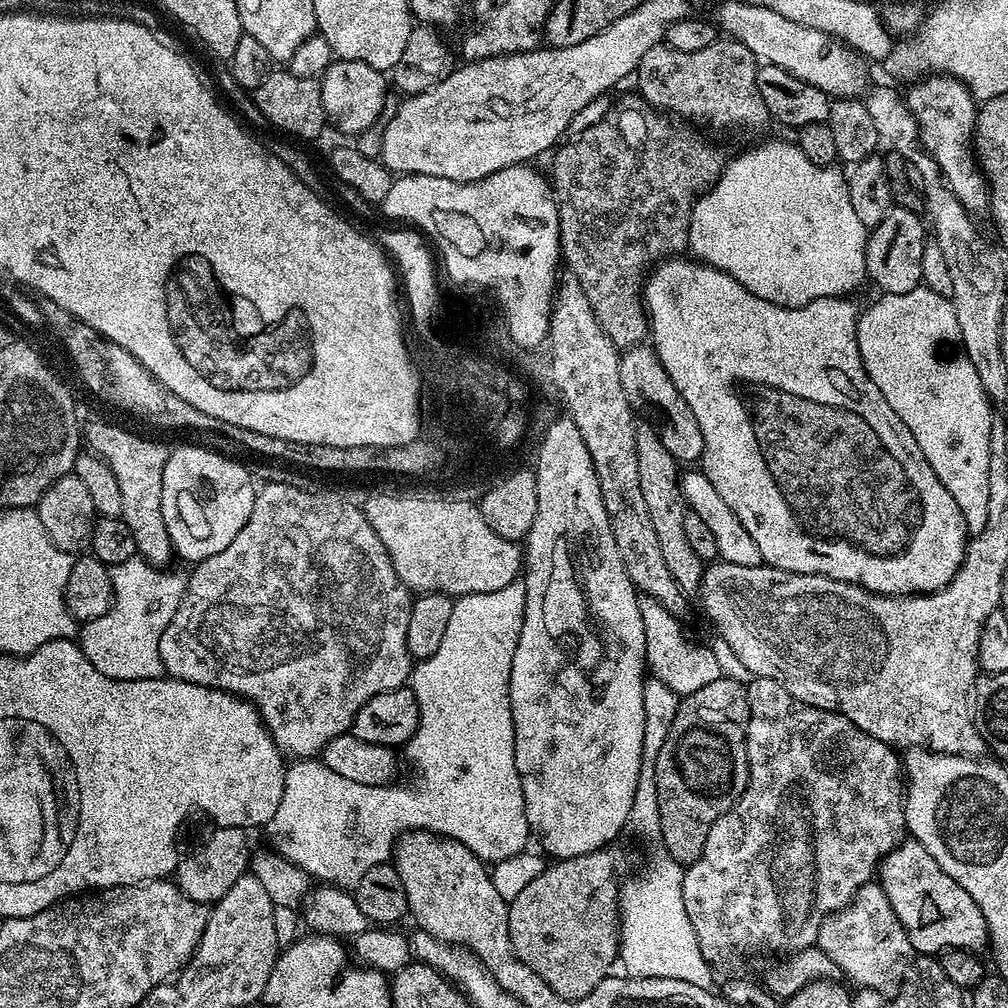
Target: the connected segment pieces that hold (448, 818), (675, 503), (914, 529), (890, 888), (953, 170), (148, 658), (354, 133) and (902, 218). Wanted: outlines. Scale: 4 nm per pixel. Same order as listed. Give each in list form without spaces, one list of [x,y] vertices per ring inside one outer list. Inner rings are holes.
[[[518,578],[510,586],[502,586],[502,590],[490,590],[482,594],[470,594],[461,596],[452,605],[450,622],[446,625],[446,634],[439,644],[438,650],[430,654],[428,660],[421,660],[412,669],[410,687],[414,698],[418,698],[418,710],[420,721],[418,730],[408,739],[406,751],[408,760],[420,771],[420,792],[412,788],[403,788],[397,782],[387,784],[359,784],[342,778],[342,774],[334,774],[319,759],[297,759],[287,765],[284,773],[284,785],[282,786],[282,802],[278,802],[278,814],[266,825],[269,845],[274,846],[275,851],[286,857],[294,866],[307,872],[313,881],[323,882],[328,886],[355,886],[362,874],[371,867],[389,863],[394,856],[394,845],[401,836],[411,833],[413,830],[423,830],[433,833],[441,838],[456,840],[462,846],[466,846],[479,860],[485,862],[497,862],[508,859],[525,851],[524,843],[530,840],[530,829],[526,818],[526,806],[522,794],[522,782],[518,778],[518,770],[514,762],[514,722],[510,714],[510,670],[514,662],[514,650],[518,646],[518,638],[522,634],[522,622],[524,621],[524,607],[526,606],[526,586],[523,579]]]
[[[640,424],[636,430],[636,449],[638,450],[638,482],[642,486],[642,498],[646,501],[646,510],[650,513],[650,523],[658,534],[658,546],[662,550],[662,558],[670,574],[674,574],[674,582],[686,594],[696,594],[700,591],[700,583],[704,577],[705,561],[694,554],[690,542],[686,539],[684,527],[684,513],[686,505],[684,493],[680,491],[681,477],[676,476],[678,462],[662,446],[660,435],[655,427],[648,424]]]
[[[669,258],[657,263],[642,285],[642,299],[650,321],[650,346],[658,354],[674,386],[678,386],[678,394],[686,398],[686,406],[694,410],[694,418],[698,418],[704,439],[704,476],[710,478],[722,502],[726,502],[734,514],[738,514],[738,522],[746,526],[750,538],[754,538],[754,546],[758,546],[761,561],[787,572],[829,576],[847,584],[857,584],[859,588],[875,592],[877,596],[915,596],[944,588],[964,561],[964,552],[970,539],[968,526],[953,495],[939,481],[930,462],[908,434],[906,422],[902,422],[902,418],[890,410],[890,402],[882,398],[882,390],[878,390],[878,386],[874,386],[874,382],[863,372],[856,337],[858,308],[851,304],[852,300],[822,297],[804,307],[787,308],[750,294],[750,290],[746,290],[746,286],[739,284],[730,274],[712,268],[708,263],[692,258],[680,259],[684,258]],[[744,376],[752,376],[752,382],[758,382],[758,414],[760,418],[768,418],[768,424],[728,424],[728,408],[704,408],[714,396],[726,392],[730,386],[744,384]]]
[[[901,839],[895,848],[891,848],[878,869],[880,888],[890,898],[898,922],[906,930],[912,943],[913,953],[933,952],[939,954],[950,948],[977,950],[989,943],[986,918],[980,916],[978,902],[934,862],[934,858],[917,840]]]
[[[928,74],[917,79],[906,92],[908,108],[914,114],[920,140],[929,156],[940,167],[949,190],[956,195],[966,211],[979,214],[990,204],[990,185],[974,155],[977,101],[962,81],[954,76]]]
[[[139,555],[130,557],[126,562],[111,565],[112,604],[101,617],[85,623],[78,632],[78,643],[86,658],[94,662],[94,670],[115,680],[154,680],[165,675],[164,663],[160,657],[160,643],[170,618],[178,610],[184,597],[185,577],[176,572],[164,572],[163,567],[149,564]]]
[[[333,59],[324,75],[319,77],[320,93],[324,103],[324,115],[327,123],[350,138],[356,138],[361,132],[371,129],[380,115],[385,115],[384,97],[390,92],[389,85],[384,85],[386,76],[383,71],[368,66],[366,62]]]
[[[893,206],[886,214],[886,218],[882,218],[882,222],[878,222],[878,226],[871,229],[868,234],[868,243],[864,246],[864,264],[863,271],[866,273],[867,279],[880,287],[879,291],[884,294],[906,294],[907,291],[921,287],[922,284],[922,250],[926,243],[924,237],[924,228],[926,232],[926,224],[917,213]]]

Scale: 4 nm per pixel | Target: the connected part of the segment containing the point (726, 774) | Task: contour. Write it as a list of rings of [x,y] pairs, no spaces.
[[[721,678],[681,699],[678,714],[674,714],[674,722],[656,753],[656,785],[659,843],[664,843],[667,859],[675,864],[693,864],[704,853],[710,826],[736,805],[748,785],[748,689],[743,683]]]

